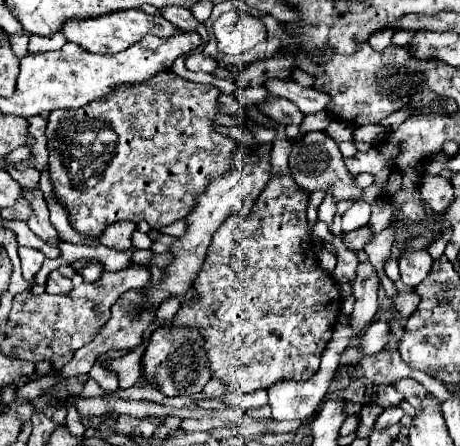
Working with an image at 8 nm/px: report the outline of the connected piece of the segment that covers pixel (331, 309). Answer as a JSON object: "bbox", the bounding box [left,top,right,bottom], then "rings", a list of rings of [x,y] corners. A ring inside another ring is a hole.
{"bbox":[173,175,341,393],"rings":[[[271,175],[251,215],[231,215],[217,229],[205,263],[193,281],[199,297],[183,305],[173,317],[173,325],[197,325],[203,331],[213,377],[225,381],[229,391],[241,389],[243,393],[251,393],[271,387],[281,379],[305,381],[319,369],[321,351],[331,339],[341,313],[341,297],[339,285],[319,267],[313,253],[305,215],[307,203],[309,195],[289,175]]]}

